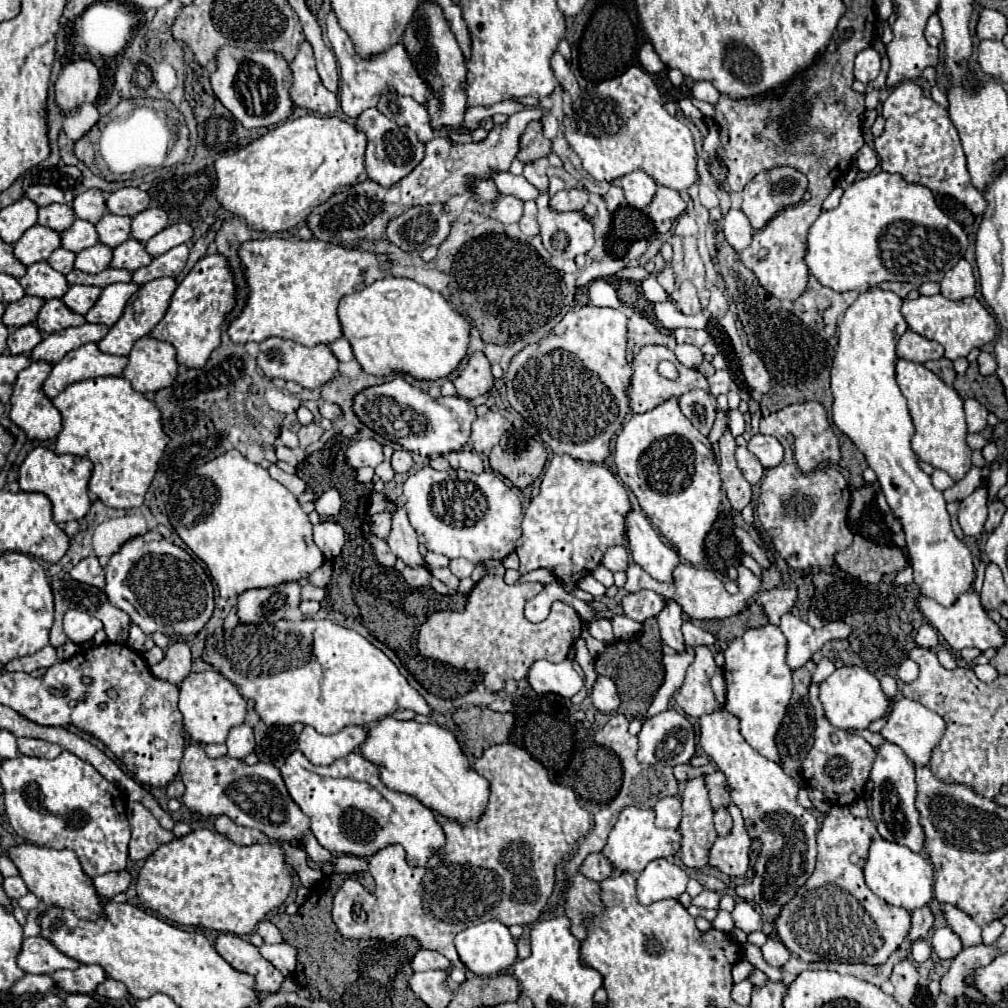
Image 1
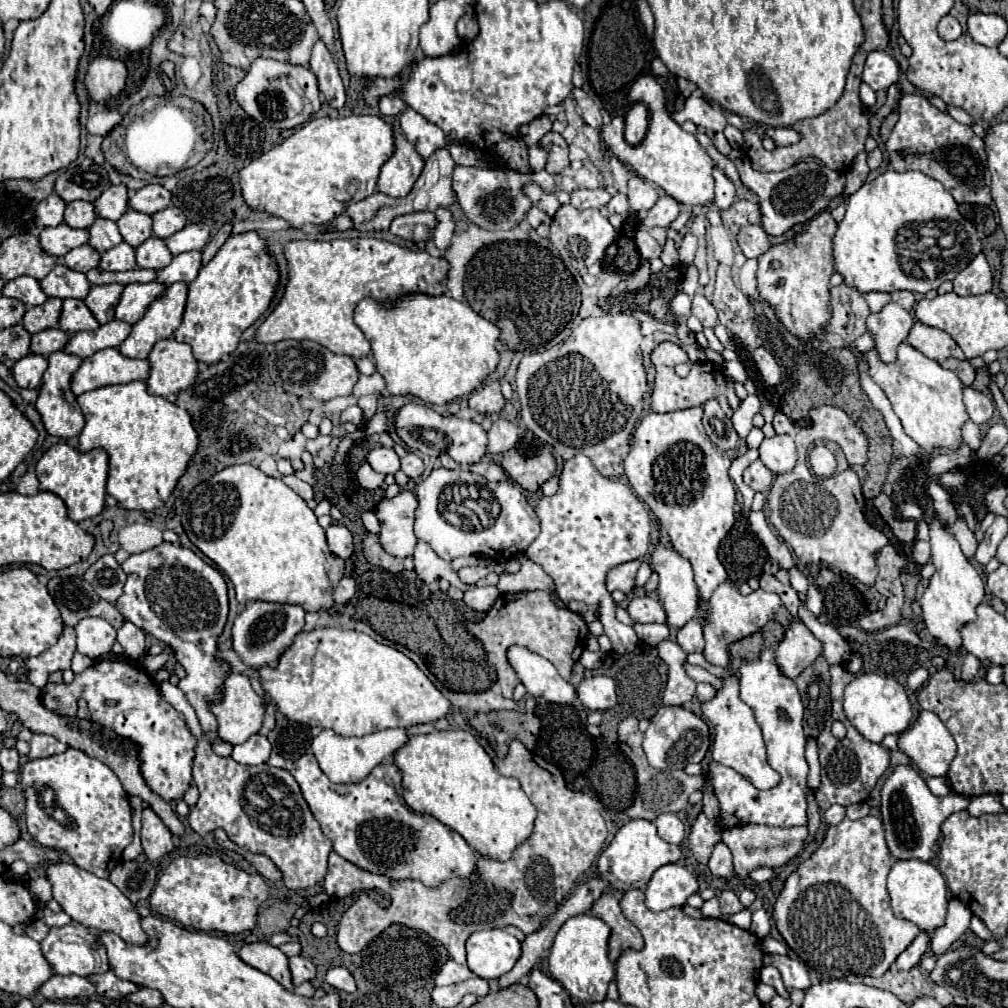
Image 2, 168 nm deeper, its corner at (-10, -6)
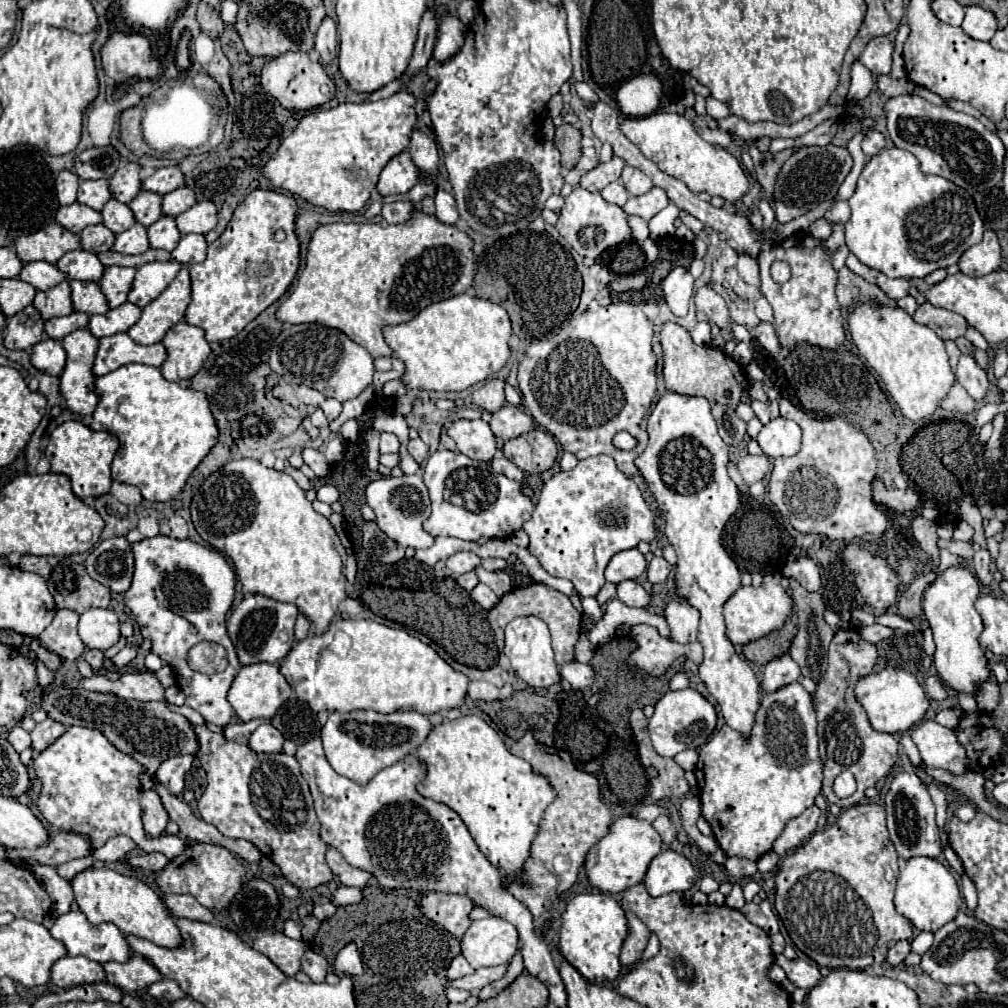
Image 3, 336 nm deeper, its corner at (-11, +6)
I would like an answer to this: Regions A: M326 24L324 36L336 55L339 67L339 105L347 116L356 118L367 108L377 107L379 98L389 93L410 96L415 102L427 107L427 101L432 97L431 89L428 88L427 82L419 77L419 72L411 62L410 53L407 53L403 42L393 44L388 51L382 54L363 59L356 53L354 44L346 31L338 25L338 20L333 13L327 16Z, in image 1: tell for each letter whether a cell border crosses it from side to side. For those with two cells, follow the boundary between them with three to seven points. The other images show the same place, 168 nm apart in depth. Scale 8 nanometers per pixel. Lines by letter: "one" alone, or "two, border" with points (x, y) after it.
A: one

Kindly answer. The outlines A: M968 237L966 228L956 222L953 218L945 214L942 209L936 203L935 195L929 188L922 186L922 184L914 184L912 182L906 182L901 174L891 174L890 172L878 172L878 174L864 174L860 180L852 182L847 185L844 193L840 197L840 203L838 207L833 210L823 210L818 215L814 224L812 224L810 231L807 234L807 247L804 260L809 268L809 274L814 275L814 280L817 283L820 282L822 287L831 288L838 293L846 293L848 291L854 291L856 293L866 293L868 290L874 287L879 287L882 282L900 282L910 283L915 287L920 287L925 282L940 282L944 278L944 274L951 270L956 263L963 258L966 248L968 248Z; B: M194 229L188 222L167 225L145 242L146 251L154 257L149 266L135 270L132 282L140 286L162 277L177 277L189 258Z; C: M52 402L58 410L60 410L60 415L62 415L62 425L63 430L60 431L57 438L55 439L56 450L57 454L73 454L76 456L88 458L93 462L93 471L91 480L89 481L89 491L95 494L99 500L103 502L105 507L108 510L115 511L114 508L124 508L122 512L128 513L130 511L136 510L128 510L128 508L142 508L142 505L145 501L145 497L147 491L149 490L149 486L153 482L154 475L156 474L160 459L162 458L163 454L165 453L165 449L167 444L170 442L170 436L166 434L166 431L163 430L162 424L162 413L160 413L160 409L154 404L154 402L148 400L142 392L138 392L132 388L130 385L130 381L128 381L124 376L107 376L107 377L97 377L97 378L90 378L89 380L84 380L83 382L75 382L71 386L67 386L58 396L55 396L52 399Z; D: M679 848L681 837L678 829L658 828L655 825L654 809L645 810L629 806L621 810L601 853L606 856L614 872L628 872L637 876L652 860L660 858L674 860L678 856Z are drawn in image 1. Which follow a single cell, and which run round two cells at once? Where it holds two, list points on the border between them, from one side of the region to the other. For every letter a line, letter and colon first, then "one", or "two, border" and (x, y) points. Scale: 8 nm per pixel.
A: one
B: two, border (189, 244), (185, 242), (176, 245), (154, 257)
C: one
D: one

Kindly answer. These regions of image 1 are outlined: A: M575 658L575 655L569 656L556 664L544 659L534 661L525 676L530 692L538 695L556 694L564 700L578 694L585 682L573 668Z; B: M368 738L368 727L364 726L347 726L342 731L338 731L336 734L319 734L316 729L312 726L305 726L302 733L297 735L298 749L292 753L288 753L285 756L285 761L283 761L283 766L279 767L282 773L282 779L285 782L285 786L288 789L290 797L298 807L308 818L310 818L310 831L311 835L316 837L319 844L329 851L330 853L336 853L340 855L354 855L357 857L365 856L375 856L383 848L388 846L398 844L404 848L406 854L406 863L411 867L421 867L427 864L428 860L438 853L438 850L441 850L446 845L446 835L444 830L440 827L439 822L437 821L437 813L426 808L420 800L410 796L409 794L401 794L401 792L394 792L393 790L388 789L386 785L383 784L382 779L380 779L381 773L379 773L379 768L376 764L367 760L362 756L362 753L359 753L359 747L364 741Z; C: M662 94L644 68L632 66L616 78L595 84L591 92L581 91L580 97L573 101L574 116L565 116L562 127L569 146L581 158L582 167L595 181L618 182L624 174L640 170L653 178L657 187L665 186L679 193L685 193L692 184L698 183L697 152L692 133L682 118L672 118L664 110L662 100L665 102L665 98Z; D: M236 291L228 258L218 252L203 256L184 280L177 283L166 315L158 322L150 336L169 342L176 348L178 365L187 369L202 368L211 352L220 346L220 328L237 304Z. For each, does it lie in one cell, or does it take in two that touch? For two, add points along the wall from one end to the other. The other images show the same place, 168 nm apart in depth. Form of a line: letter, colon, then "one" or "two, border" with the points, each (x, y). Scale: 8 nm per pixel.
A: one
B: two, border (298, 748), (312, 763), (317, 765), (328, 765), (351, 751), (358, 751)
C: one
D: one

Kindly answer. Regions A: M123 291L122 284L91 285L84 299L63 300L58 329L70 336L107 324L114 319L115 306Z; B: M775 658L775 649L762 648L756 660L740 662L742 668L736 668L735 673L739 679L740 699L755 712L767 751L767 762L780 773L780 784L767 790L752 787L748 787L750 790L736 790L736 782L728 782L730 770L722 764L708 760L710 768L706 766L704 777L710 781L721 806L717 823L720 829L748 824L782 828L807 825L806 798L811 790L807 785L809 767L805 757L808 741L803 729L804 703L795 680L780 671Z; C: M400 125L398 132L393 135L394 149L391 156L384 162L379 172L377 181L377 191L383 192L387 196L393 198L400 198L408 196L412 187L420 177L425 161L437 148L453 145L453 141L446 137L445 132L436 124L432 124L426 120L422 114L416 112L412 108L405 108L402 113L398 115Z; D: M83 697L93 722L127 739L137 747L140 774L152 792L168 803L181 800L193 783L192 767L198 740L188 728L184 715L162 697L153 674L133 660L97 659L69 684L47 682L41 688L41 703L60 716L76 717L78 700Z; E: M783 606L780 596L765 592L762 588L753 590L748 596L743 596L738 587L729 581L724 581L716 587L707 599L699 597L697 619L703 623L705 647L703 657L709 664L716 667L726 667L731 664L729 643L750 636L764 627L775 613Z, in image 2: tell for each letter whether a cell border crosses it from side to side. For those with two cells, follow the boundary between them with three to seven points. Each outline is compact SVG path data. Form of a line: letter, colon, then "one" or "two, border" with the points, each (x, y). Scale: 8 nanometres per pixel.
A: two, border (83, 299), (83, 303), (100, 324)
B: one
C: two, border (398, 131), (403, 134), (425, 160)
D: one
E: one

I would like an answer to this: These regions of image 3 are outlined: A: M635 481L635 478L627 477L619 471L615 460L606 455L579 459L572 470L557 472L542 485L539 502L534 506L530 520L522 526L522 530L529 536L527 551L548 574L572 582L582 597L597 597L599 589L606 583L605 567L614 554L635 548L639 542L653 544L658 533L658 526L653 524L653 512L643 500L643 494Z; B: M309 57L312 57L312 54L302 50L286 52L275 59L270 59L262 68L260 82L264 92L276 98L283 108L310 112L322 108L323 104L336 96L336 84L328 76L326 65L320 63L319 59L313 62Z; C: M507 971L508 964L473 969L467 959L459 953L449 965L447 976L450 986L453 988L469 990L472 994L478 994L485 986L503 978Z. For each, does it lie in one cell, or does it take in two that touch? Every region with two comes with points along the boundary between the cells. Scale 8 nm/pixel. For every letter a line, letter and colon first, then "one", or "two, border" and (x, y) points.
A: one
B: one
C: two, border (475, 969), (471, 974), (449, 982)

